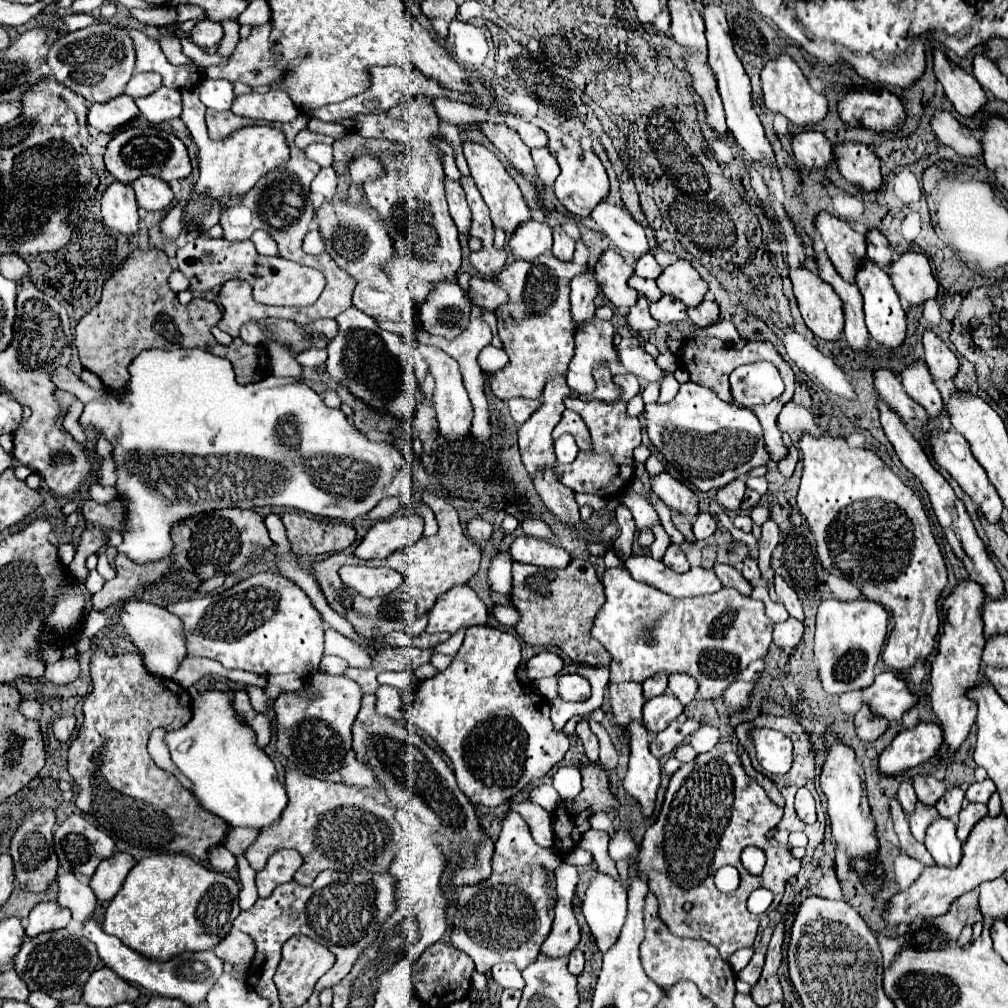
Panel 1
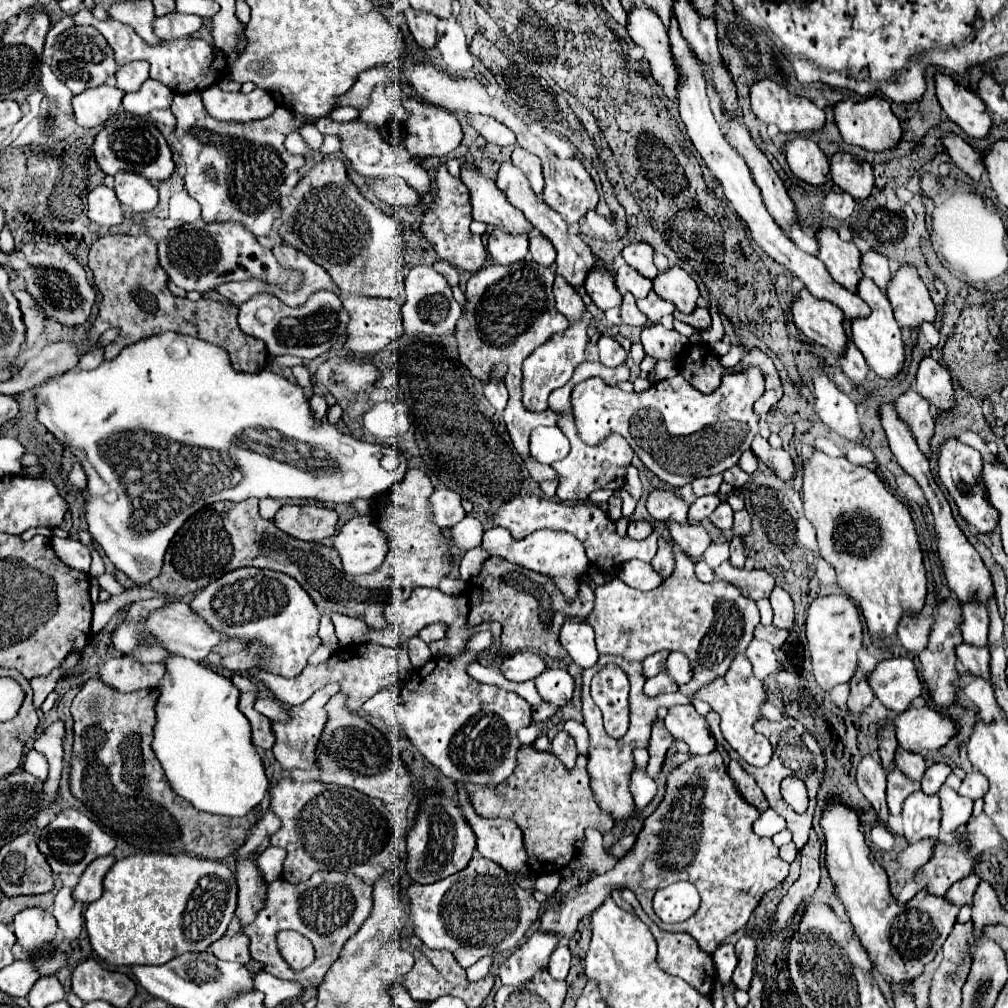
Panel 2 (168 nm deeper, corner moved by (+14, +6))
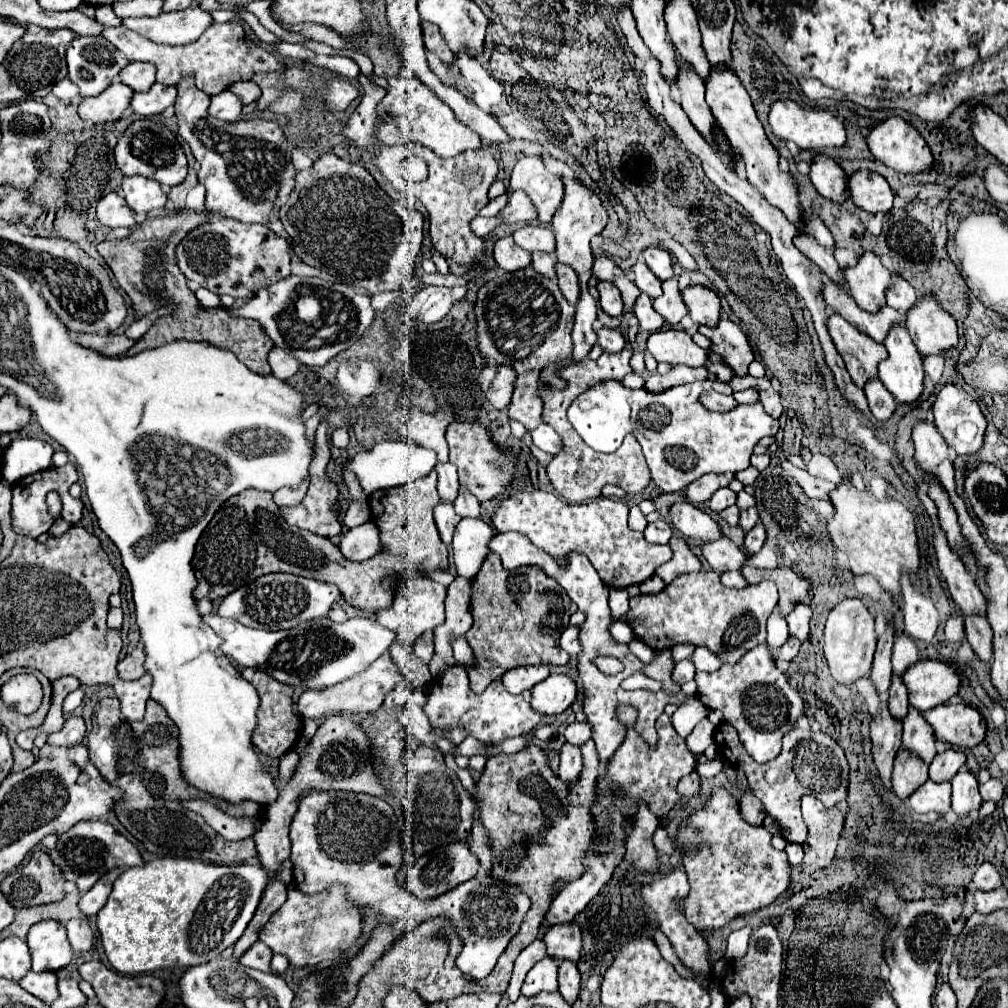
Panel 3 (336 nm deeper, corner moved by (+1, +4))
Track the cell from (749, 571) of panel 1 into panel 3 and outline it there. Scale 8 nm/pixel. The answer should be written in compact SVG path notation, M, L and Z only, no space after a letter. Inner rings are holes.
M760 524L754 526L754 528L746 534L746 540L744 540L746 552L748 552L748 554L758 554L760 548L762 548L762 544L764 544L764 538L766 538L764 528L762 528Z

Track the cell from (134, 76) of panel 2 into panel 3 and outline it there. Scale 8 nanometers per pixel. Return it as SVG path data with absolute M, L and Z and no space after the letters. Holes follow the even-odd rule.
M130 62L120 74L118 80L130 86L134 92L146 92L156 82L156 70L150 62Z

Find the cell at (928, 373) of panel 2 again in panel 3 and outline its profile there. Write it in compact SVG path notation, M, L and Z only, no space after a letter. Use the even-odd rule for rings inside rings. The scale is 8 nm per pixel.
M954 382L944 384L940 388L940 392L936 394L936 400L932 404L932 412L934 412L936 428L940 430L944 440L954 446L954 450L958 454L972 454L972 452L980 450L982 438L984 438L984 430L986 430L986 418L984 418L984 414L980 410L978 402L974 402L974 398L966 390L962 390Z

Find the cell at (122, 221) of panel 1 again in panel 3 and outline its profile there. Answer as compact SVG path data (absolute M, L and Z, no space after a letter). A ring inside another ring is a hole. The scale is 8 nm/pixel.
M116 192L106 194L98 202L98 220L108 228L118 228L118 226L132 228L136 224L134 212L126 206L126 200Z

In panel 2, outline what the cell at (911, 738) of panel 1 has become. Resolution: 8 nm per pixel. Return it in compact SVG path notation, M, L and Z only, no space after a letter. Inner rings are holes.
M911 706L903 714L899 714L893 722L897 724L897 740L899 740L899 744L905 750L911 750L911 752L939 750L959 732L959 726L957 726L957 722L953 722L951 716L941 714L941 712L937 712L933 708L927 708L927 706L923 706L923 708L913 708Z

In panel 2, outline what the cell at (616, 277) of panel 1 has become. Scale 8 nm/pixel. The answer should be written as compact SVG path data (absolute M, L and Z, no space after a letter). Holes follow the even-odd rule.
M595 268L593 272L589 272L589 276L585 278L585 290L587 294L591 296L593 304L599 308L599 310L607 310L607 308L613 308L613 306L619 306L621 304L621 294L617 292L617 286L615 286L615 280L613 276L609 274L607 268Z

